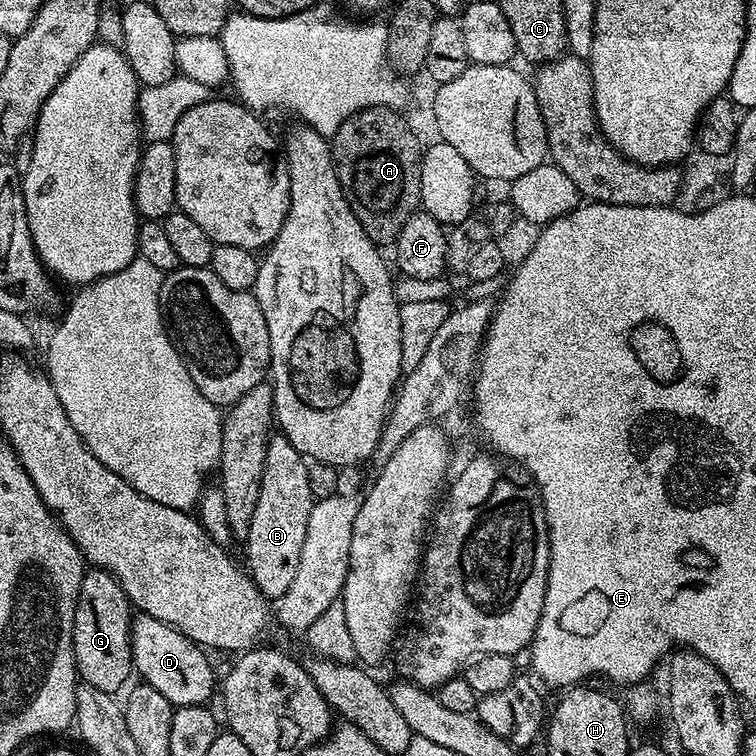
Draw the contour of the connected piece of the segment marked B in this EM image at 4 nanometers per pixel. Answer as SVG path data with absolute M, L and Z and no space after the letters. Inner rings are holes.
M283 434L268 437L266 466L262 470L262 490L258 494L254 518L250 521L250 534L243 541L242 548L248 555L248 575L256 588L272 602L290 590L290 582L294 582L298 574L302 542L306 539L306 522L310 522L310 510L314 503L308 470L305 457Z

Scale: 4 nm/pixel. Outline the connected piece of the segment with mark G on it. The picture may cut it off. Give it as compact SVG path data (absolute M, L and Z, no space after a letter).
M89 567L80 583L72 631L76 671L83 683L94 686L94 690L102 690L109 694L116 694L120 687L123 689L129 683L128 675L131 677L134 672L132 666L133 619L132 601L128 599L122 586L104 569Z

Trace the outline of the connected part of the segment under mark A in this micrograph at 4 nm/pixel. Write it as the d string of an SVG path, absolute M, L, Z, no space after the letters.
M364 108L355 112L336 133L330 137L332 145L332 161L336 167L336 177L342 186L342 194L354 210L362 230L377 246L391 245L396 235L406 226L406 218L410 218L421 207L420 203L420 158L422 143L416 137L408 120L395 108Z

